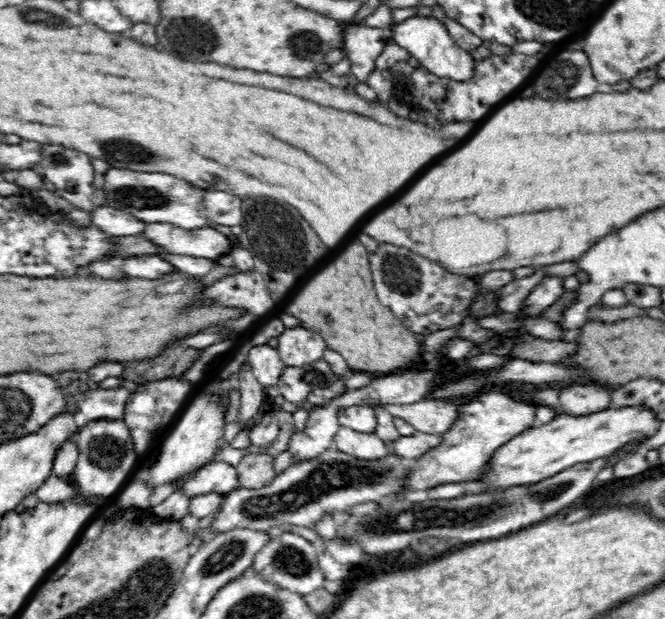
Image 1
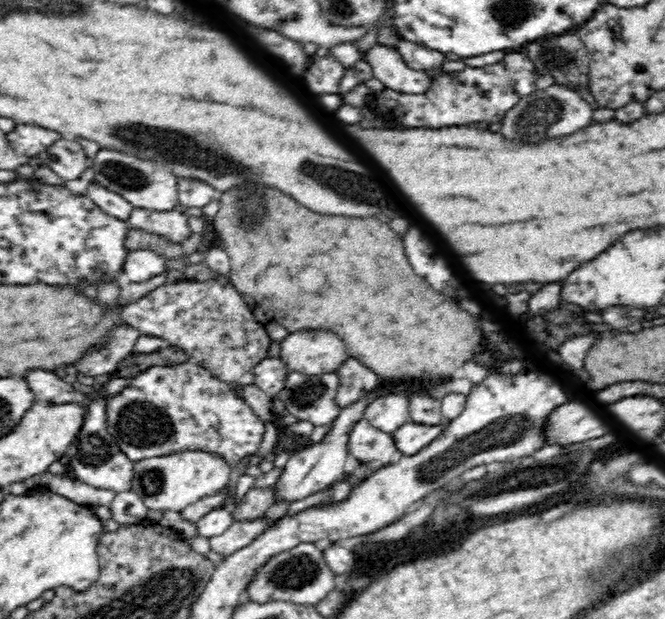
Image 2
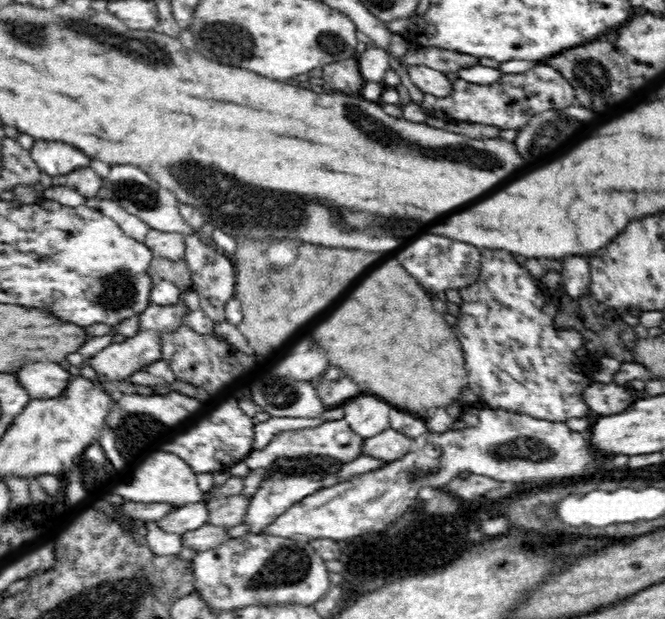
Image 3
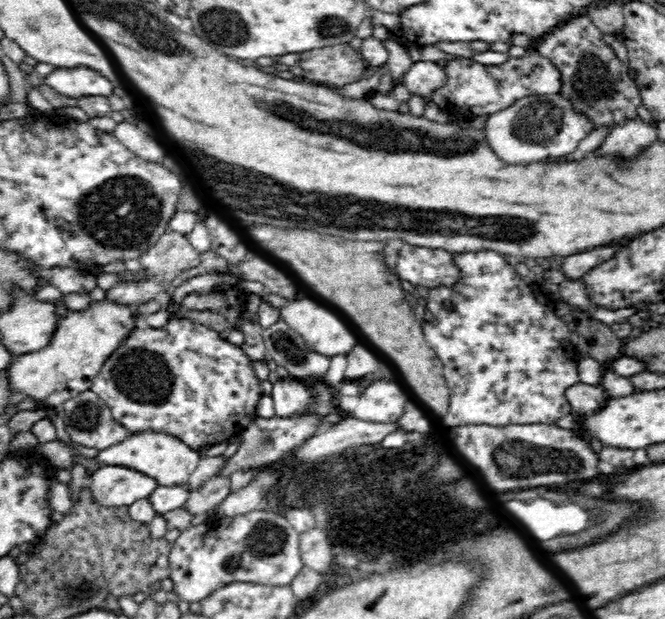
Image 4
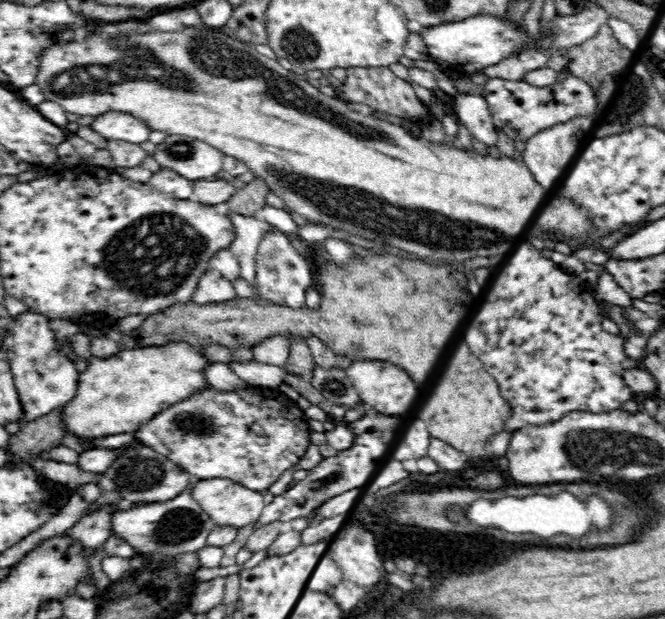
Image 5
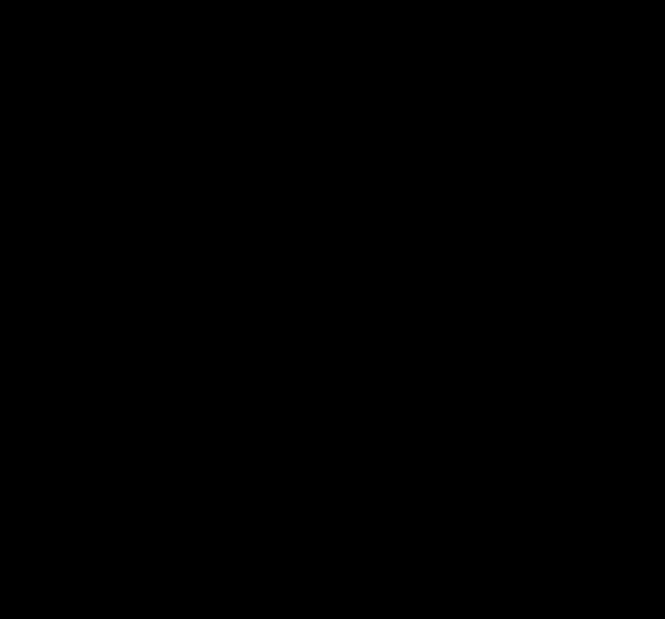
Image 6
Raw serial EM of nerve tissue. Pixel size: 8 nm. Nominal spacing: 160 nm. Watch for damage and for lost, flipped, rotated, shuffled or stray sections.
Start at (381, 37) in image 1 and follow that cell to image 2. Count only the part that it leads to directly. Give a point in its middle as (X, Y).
(323, 77)

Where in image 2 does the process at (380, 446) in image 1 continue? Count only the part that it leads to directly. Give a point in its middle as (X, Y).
(367, 445)

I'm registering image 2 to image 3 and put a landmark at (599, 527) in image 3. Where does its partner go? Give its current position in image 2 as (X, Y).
(621, 503)

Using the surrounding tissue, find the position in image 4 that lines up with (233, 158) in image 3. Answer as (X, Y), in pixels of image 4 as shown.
(208, 133)

